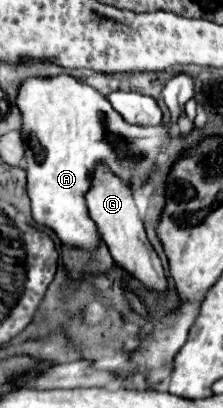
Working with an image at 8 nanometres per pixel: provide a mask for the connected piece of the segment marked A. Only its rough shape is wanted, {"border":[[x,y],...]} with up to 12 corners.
{"border":[[174,74],[170,126],[122,120],[78,78],[18,88],[36,224],[94,250],[96,162],[124,180],[158,152],[194,96]]}

